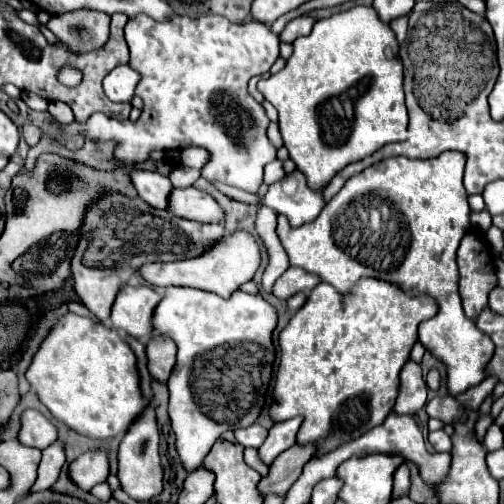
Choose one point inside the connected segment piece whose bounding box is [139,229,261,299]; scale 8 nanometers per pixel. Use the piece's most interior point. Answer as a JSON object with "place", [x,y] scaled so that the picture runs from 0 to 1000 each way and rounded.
{"place":[464,514]}

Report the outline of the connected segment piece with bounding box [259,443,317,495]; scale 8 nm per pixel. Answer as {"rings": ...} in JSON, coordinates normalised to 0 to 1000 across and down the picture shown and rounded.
{"rings":[[[585,879],[581,887],[573,887],[569,895],[562,895],[538,919],[534,942],[518,950],[514,974],[522,982],[534,982],[534,978],[565,982],[573,974],[573,966],[593,950],[605,919],[613,911],[621,911],[625,895],[629,895],[629,879],[609,879],[609,883]]]}

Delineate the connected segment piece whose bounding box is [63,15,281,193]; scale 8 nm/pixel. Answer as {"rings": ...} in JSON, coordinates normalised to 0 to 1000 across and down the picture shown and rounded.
{"rings":[[[280,30],[272,38],[256,38],[256,46],[248,50],[248,77],[260,101],[256,133],[280,149],[280,161],[268,173],[268,188],[276,188],[288,204],[280,232],[268,242],[256,236],[234,240],[204,224],[188,224],[181,228],[181,236],[173,236],[173,244],[145,240],[137,248],[125,248],[125,256],[137,268],[161,264],[165,272],[188,280],[228,276],[236,284],[228,312],[248,323],[288,319],[304,296],[339,300],[375,288],[403,292],[415,300],[415,319],[399,337],[403,355],[510,383],[522,363],[522,331],[550,312],[550,296],[530,272],[534,232],[522,208],[494,188],[490,165],[502,149],[522,149],[538,137],[538,129],[554,113],[554,69],[510,42],[458,46],[435,30],[407,30],[395,38],[343,34],[335,42],[308,42]]]}

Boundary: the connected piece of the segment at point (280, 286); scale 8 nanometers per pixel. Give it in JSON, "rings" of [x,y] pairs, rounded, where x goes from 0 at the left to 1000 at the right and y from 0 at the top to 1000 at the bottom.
{"rings":[[[573,530],[550,554],[550,562],[542,569],[542,585],[550,585],[554,593],[573,593],[577,585],[585,585],[593,577],[617,577],[633,562],[637,562],[637,554],[629,546],[617,546],[605,534],[593,534],[593,530]]]}

